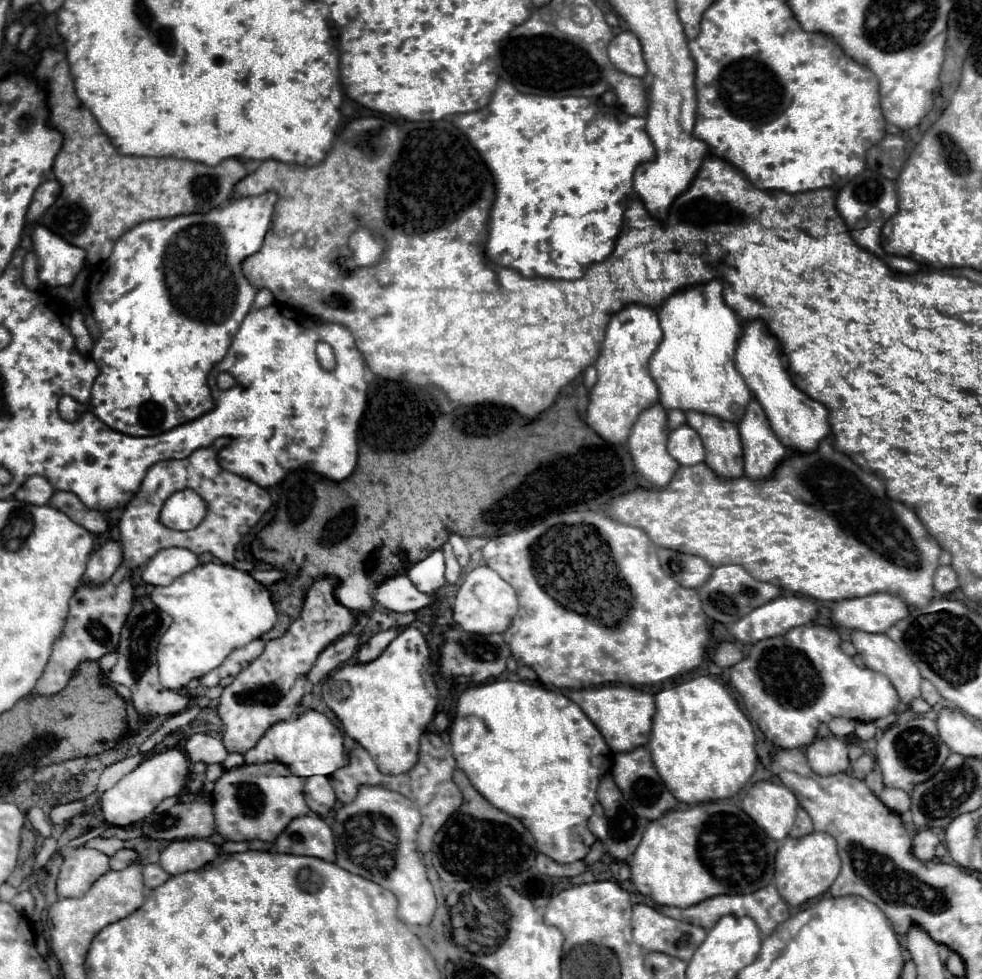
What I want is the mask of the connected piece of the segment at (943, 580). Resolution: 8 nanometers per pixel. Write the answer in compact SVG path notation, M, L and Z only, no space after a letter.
M949 565L939 567L937 573L935 573L935 589L937 589L941 595L947 595L947 593L953 593L957 587L959 587L957 573L955 573Z

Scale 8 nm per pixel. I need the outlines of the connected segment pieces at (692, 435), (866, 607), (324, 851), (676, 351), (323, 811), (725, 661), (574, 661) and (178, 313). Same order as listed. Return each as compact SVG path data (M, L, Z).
M689 425L677 427L669 433L667 451L671 453L673 459L679 461L679 465L697 465L697 463L703 463L705 459L701 437Z
M889 593L843 599L831 605L831 621L837 627L867 633L885 633L897 619L909 615L909 607Z
M317 815L293 819L289 827L277 837L275 847L279 853L309 855L335 863L335 837L331 827Z
M721 281L671 295L657 309L657 315L663 341L649 359L649 373L659 387L659 403L665 409L697 411L739 425L753 395L735 369L735 349L743 327L739 315L723 303Z
M309 777L305 781L305 801L309 809L317 815L327 815L335 807L335 791L329 783L329 777Z
M721 643L717 647L717 653L713 657L713 661L719 665L719 667L733 667L735 663L739 663L743 659L743 653L737 649L735 643Z
M583 511L583 513L561 513L561 515L549 515L549 519L543 519L541 523L521 529L511 535L501 535L493 537L487 541L483 547L483 559L485 563L497 571L515 591L519 597L519 611L509 629L503 633L505 643L511 647L511 653L515 661L521 665L531 667L543 685L553 685L559 689L581 689L581 687L591 687L591 685L601 685L601 683L623 683L623 685L653 685L653 683L663 683L667 679L673 679L677 675L689 673L697 669L707 651L709 643L709 631L707 631L707 615L701 609L701 599L695 589L681 587L673 577L665 575L659 559L655 555L653 541L641 531L639 527L625 525L621 521L611 519L607 513L601 511Z
M265 193L259 197L243 197L243 199L235 199L231 201L227 207L223 209L211 209L209 217L207 213L195 213L195 215L179 215L173 219L153 219L153 221L145 221L135 225L133 229L129 229L125 235L121 235L121 239L115 243L113 247L113 255L101 263L99 273L93 275L91 281L91 291L87 293L87 303L89 309L93 313L93 319L99 325L99 339L95 341L93 349L91 349L91 359L97 363L99 367L99 375L93 383L91 389L91 401L89 401L89 409L93 415L97 415L107 427L125 433L125 435L135 435L135 437L143 437L143 435L157 435L161 431L169 431L173 427L177 427L183 421L193 421L197 417L201 417L205 411L213 409L211 403L211 389L207 385L207 375L213 369L215 363L219 363L231 343L231 337L237 333L243 317L249 313L253 299L257 295L257 291L249 285L249 281L243 277L241 273L241 261L253 253L257 253L261 249L263 237L269 229L271 223L271 215L273 215L273 205L277 201L275 193Z

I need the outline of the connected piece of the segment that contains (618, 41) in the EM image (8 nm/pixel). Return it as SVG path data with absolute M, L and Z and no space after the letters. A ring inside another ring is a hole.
M623 31L611 39L609 59L619 71L633 77L643 77L647 71L641 43L631 31Z

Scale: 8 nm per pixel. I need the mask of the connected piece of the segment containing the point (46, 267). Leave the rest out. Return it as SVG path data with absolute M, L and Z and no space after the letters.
M43 223L35 225L31 239L33 251L39 261L39 279L49 287L73 283L75 275L83 267L85 251L67 243Z

